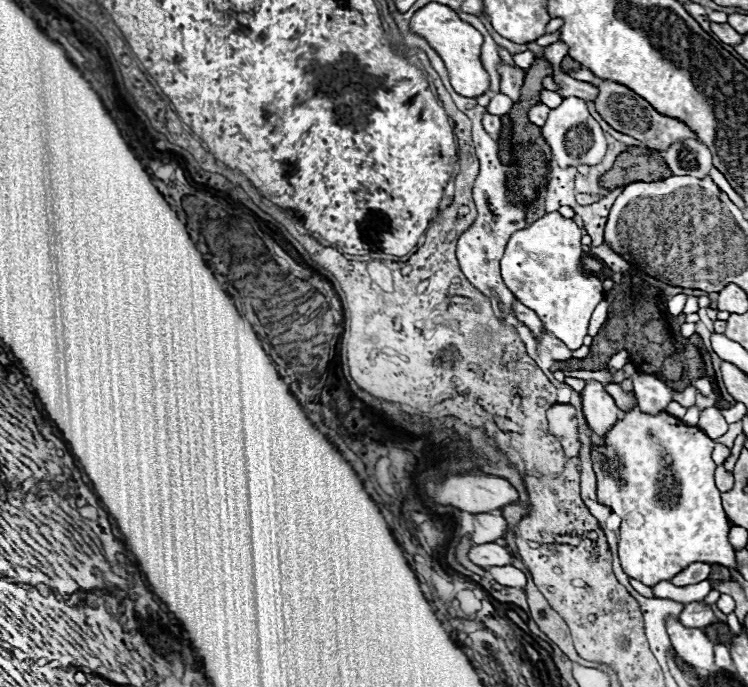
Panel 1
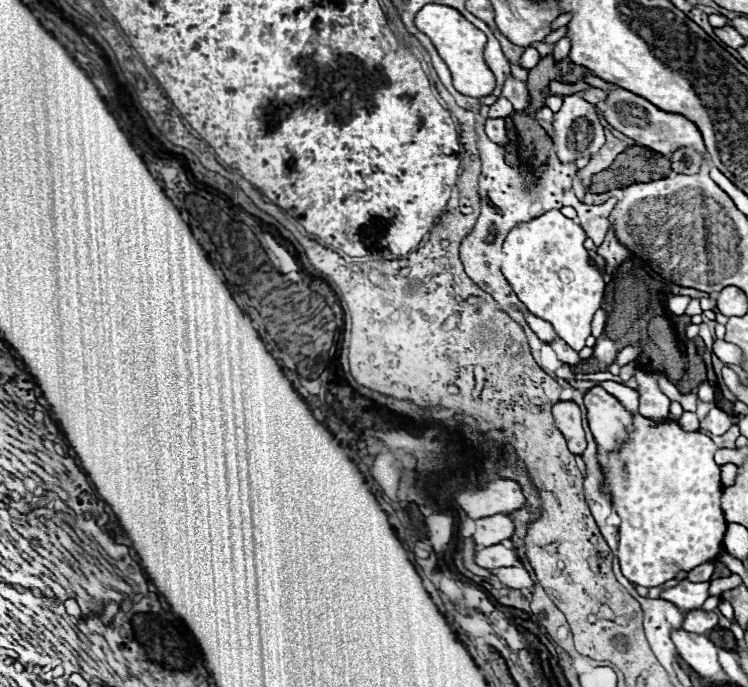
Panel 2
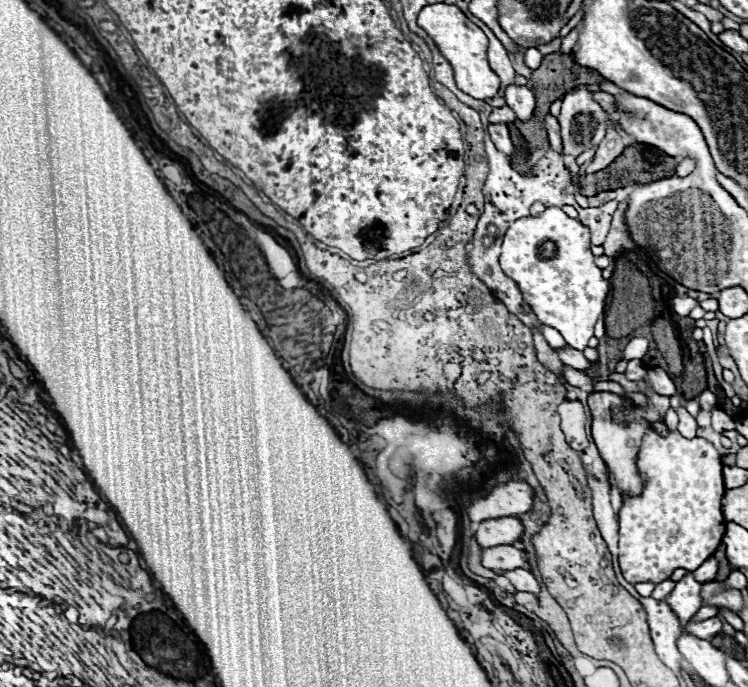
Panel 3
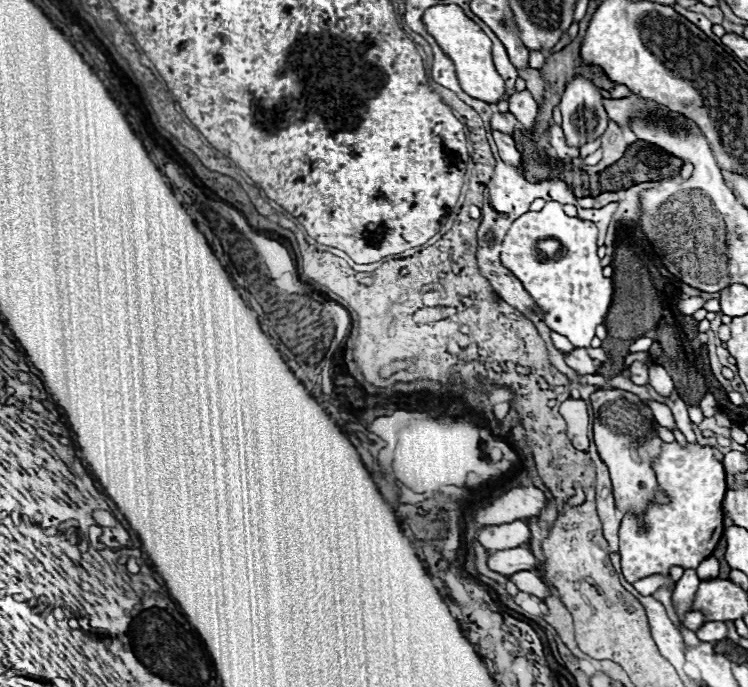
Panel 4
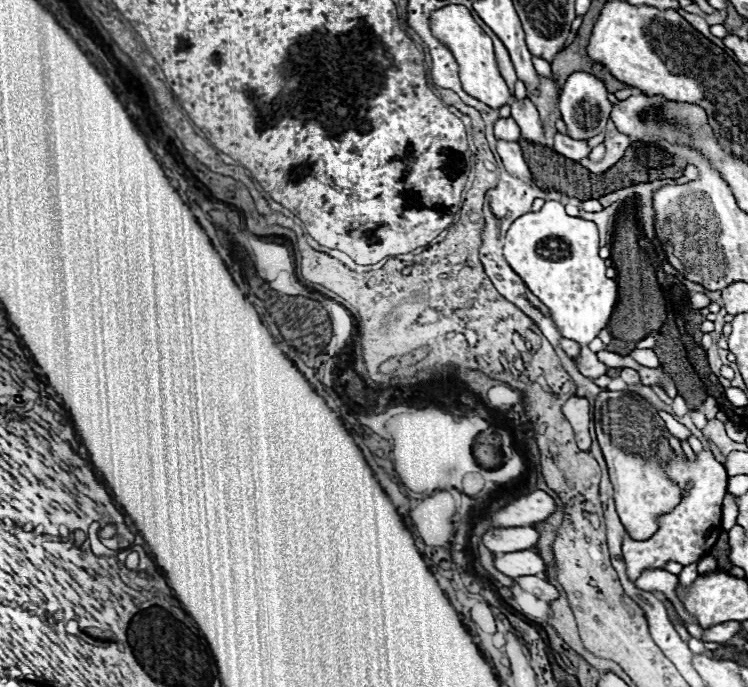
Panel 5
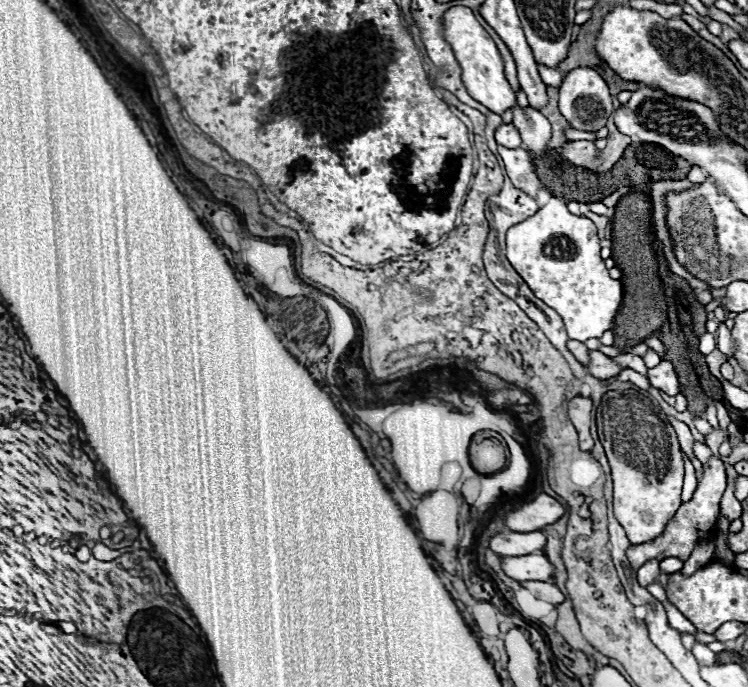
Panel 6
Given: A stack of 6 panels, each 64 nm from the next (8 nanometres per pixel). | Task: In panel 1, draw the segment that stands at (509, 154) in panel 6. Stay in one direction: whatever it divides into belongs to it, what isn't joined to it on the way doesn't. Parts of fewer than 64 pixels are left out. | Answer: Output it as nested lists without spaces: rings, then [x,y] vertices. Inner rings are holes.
[[[484,112],[484,118],[482,118],[482,124],[484,124],[484,128],[486,128],[486,132],[494,138],[494,140],[498,140],[498,136],[500,136],[500,118],[498,116],[492,116],[492,114],[488,114],[488,112]]]

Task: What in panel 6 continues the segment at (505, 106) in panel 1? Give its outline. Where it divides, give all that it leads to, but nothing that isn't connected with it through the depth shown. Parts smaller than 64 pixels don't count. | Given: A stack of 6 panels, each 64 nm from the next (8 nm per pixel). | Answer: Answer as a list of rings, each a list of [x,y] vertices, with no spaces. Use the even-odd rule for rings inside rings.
[[[500,124],[496,128],[496,142],[506,148],[518,148],[520,146],[520,134],[514,124]]]

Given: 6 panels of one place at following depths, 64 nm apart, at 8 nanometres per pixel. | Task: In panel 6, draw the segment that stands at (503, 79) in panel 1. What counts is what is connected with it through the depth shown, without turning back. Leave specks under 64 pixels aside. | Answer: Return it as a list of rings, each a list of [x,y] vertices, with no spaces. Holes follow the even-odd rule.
[[[514,106],[514,124],[522,136],[522,144],[526,150],[534,152],[534,154],[544,154],[548,148],[548,140],[550,140],[550,124],[548,130],[546,128],[546,118],[534,110],[534,108],[520,108]]]

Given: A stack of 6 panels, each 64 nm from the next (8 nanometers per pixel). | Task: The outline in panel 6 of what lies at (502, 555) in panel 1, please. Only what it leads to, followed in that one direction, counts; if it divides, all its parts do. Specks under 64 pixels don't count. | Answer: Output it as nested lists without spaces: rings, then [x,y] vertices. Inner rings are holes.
[[[526,554],[526,556],[504,556],[502,558],[502,570],[518,580],[538,580],[538,582],[552,582],[554,568],[546,560],[544,554]]]

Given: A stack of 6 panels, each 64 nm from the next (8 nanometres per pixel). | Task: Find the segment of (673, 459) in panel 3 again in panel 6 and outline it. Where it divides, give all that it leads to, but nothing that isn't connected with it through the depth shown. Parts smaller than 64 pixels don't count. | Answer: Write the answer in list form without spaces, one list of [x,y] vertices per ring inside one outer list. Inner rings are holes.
[[[710,456],[710,460],[706,464],[702,464],[702,474],[698,476],[698,486],[692,494],[692,498],[688,502],[684,502],[678,512],[670,518],[670,522],[666,524],[664,532],[654,538],[652,542],[644,542],[644,544],[632,544],[626,550],[626,556],[630,560],[632,570],[638,570],[642,564],[650,562],[650,560],[658,560],[662,562],[664,558],[680,558],[682,562],[686,562],[694,550],[694,546],[702,540],[714,538],[716,536],[716,522],[720,516],[720,498],[726,490],[726,468],[724,462],[716,456]]]

